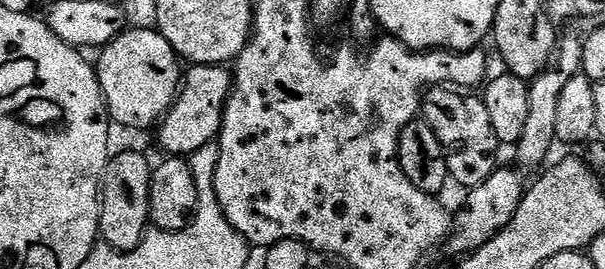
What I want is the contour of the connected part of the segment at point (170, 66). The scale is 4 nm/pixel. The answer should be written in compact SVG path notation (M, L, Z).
M130 27L111 45L101 50L99 57L102 58L96 61L96 72L102 95L106 98L106 108L111 122L115 126L123 125L126 129L146 129L149 125L157 126L169 109L174 106L174 98L178 96L184 80L184 69L180 64L180 58L168 43L168 39L164 39L164 35L154 27L150 29Z

